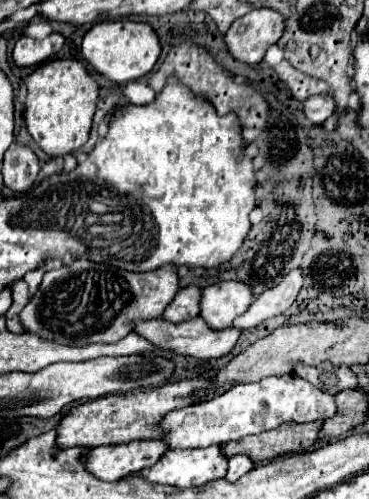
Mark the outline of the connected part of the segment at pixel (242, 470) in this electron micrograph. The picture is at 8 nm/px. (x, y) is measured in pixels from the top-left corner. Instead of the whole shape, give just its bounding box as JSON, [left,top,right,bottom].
[227,454,253,482]

